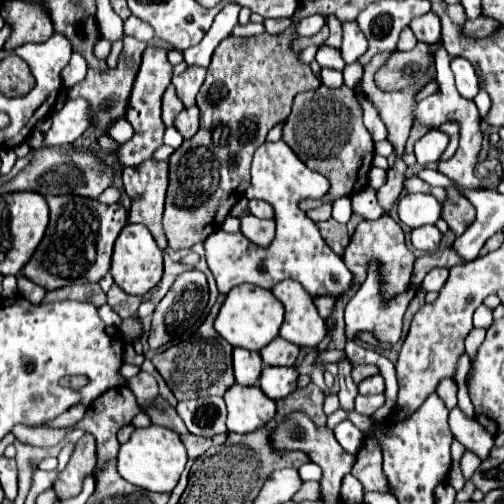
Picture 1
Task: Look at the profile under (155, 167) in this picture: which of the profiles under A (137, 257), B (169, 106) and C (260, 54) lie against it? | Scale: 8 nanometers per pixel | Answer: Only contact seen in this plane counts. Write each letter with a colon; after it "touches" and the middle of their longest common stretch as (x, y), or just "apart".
A: touches (150, 234)
B: apart
C: touches (163, 205)

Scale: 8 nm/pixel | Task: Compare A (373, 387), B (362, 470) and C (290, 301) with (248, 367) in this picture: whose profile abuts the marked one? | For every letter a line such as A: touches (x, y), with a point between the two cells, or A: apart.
A: apart
B: apart
C: apart

